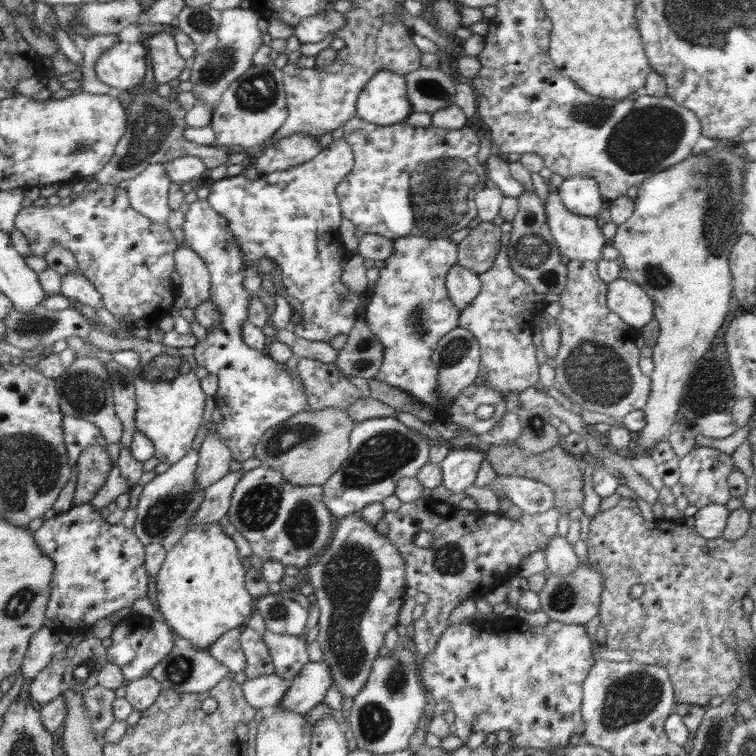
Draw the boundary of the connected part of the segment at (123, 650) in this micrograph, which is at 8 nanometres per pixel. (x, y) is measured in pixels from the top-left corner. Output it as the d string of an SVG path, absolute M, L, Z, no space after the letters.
M133 614L124 622L116 624L110 638L112 644L106 650L108 663L114 664L121 669L126 682L138 680L149 676L149 673L158 665L174 646L173 634L170 627L163 621L153 620Z

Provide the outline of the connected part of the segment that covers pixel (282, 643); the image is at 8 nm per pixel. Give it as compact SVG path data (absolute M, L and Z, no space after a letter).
M266 628L262 638L272 657L274 674L281 678L291 680L309 661L306 653L307 643L300 637L274 634Z

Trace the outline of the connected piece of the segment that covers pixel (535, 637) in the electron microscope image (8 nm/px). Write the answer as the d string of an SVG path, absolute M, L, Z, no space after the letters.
M549 619L544 625L537 624L536 626L530 626L530 629L525 629L524 625L519 627L515 622L515 624L508 625L507 630L495 630L494 627L479 630L475 629L472 624L469 625L465 621L462 621L446 627L444 633L440 635L436 647L432 649L432 652L426 655L426 658L421 660L419 674L422 675L422 683L426 685L424 689L426 689L426 692L430 692L435 702L444 702L445 700L450 703L450 710L455 714L455 734L464 742L464 745L468 744L468 738L470 738L470 734L474 734L474 732L490 734L490 732L495 733L498 732L498 730L508 730L508 732L512 734L510 740L512 742L512 748L520 748L520 750L522 750L522 748L536 748L552 751L554 748L564 748L566 744L569 744L568 740L570 740L572 736L576 736L576 734L580 736L580 734L584 734L584 730L586 730L580 708L582 706L583 683L595 662L592 642L593 638L586 632L585 625L564 624L552 619Z

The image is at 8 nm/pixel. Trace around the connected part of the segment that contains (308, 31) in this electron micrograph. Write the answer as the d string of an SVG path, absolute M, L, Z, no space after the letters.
M332 8L322 9L316 15L303 18L294 26L296 36L301 43L314 43L324 40L329 34L346 23L344 14Z

